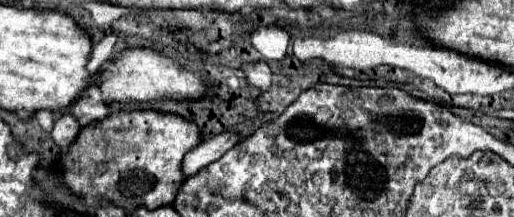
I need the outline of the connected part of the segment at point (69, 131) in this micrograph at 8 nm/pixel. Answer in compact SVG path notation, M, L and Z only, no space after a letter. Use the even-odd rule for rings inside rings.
M61 115L61 117L55 121L51 135L53 135L55 143L65 151L65 149L69 149L69 145L77 139L79 131L81 131L81 125L79 125L79 121L77 121L73 115Z

